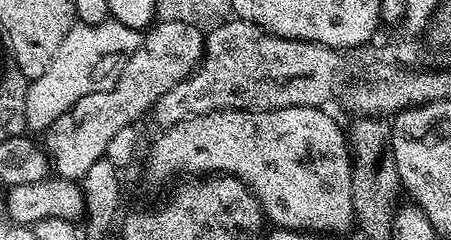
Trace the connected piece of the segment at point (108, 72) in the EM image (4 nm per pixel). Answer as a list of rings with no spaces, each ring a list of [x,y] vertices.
[[[111,18],[97,24],[73,24],[66,38],[62,38],[62,46],[58,46],[54,62],[50,62],[50,67],[43,72],[42,78],[29,83],[25,104],[27,127],[33,133],[43,134],[55,120],[63,120],[71,113],[78,98],[110,90],[114,82],[118,82],[122,66],[130,62],[130,54],[138,50],[141,39],[141,33],[137,29],[122,26],[122,22]]]

